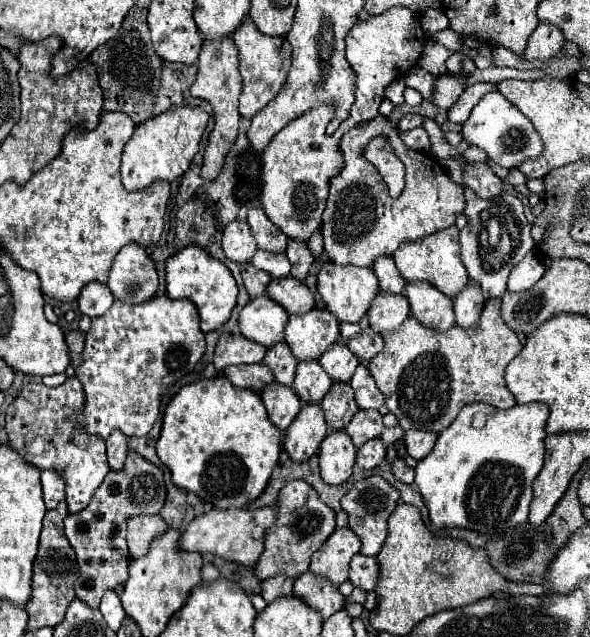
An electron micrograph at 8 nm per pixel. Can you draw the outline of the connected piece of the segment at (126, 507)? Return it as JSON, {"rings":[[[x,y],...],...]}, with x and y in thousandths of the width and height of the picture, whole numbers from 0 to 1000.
{"rings":[[[217,710],[207,741],[183,741],[180,754],[169,760],[156,788],[132,807],[115,807],[108,816],[112,845],[119,848],[129,882],[136,892],[136,911],[129,917],[129,939],[146,945],[153,954],[166,954],[169,939],[180,926],[197,926],[197,920],[217,911],[217,857],[214,857],[214,819],[224,810],[268,807],[281,785],[275,738],[241,716]]]}

